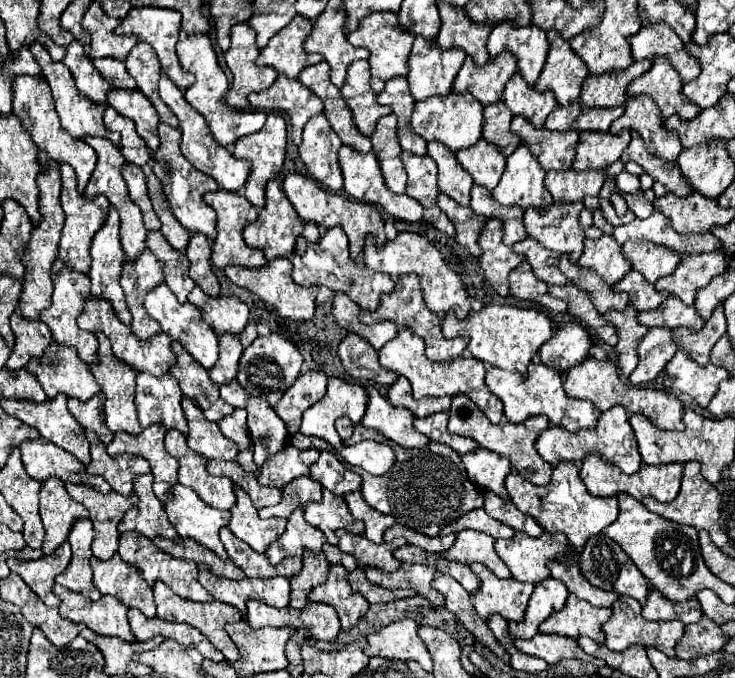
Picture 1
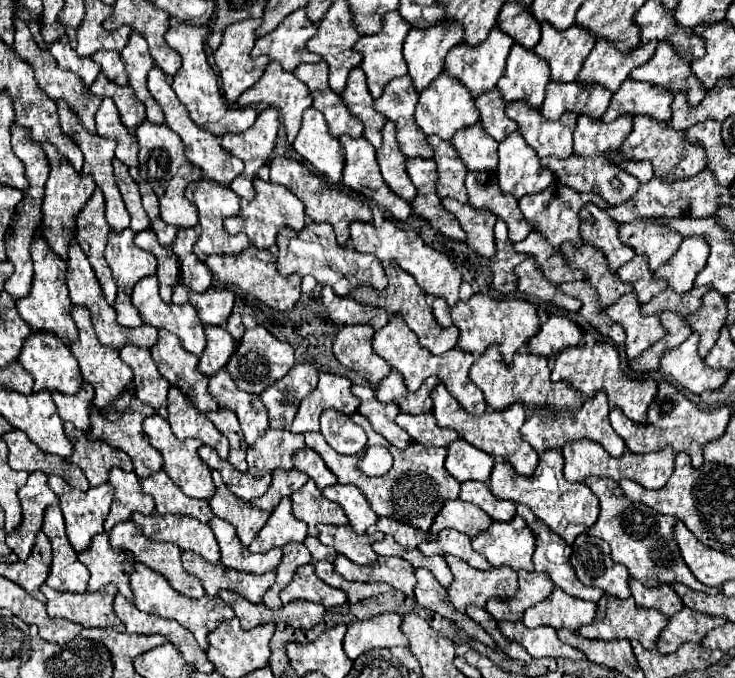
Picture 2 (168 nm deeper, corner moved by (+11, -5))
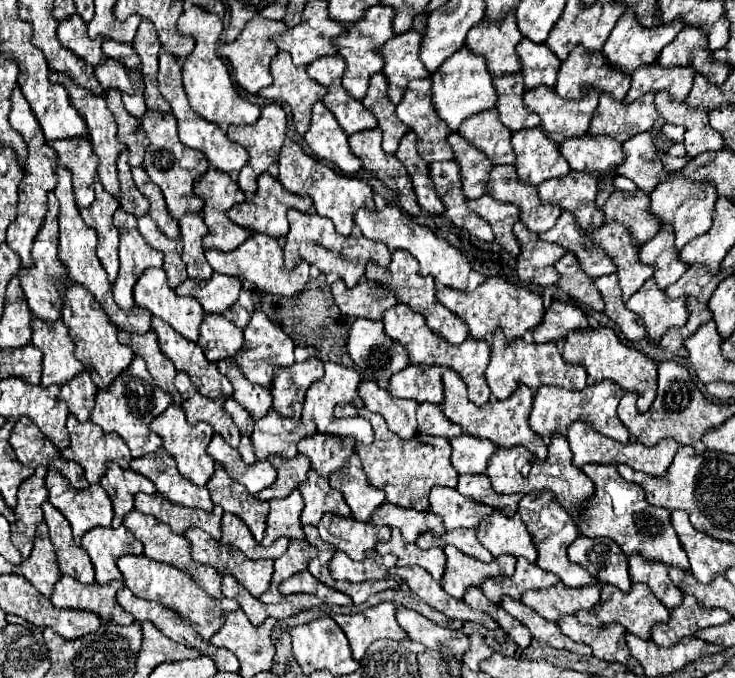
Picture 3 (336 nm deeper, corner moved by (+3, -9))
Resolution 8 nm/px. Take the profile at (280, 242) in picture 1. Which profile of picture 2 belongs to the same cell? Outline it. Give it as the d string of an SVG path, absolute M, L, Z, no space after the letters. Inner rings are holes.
M254 179L254 191L256 191L256 197L236 217L224 219L224 227L230 235L238 235L242 231L248 235L248 239L252 241L254 247L270 249L272 245L276 245L276 233L280 231L280 227L290 227L294 231L304 229L306 225L304 223L304 205L286 187Z

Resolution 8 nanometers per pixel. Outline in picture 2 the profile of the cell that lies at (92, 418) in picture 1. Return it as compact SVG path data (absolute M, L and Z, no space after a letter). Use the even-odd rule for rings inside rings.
M84 383L84 387L76 395L64 395L64 393L54 391L52 399L56 403L56 409L62 421L70 421L76 429L84 433L90 431L90 409L92 409L92 399L94 399L92 385Z

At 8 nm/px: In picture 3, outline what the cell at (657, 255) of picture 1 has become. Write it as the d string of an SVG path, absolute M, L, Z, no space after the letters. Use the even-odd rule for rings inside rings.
M670 171L668 179L656 185L656 191L650 193L650 199L650 209L660 217L660 221L672 225L676 233L676 249L680 251L690 239L708 231L708 227L712 225L712 211L718 195L712 183L692 183L692 179L684 179L680 171Z

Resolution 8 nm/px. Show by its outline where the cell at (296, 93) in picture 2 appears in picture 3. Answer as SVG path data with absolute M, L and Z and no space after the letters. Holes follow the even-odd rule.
M278 51L272 59L274 83L258 95L276 103L288 103L296 123L296 131L304 135L310 127L312 105L326 95L326 87L318 85L306 75L306 67L294 67L286 51Z

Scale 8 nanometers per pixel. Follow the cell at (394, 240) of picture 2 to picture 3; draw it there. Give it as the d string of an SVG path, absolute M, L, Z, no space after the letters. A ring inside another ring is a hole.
M386 203L382 211L362 207L360 211L356 211L354 221L362 229L364 237L386 243L390 251L394 251L394 249L410 251L412 257L420 263L420 275L432 275L440 287L454 287L460 291L464 291L468 287L468 273L472 271L468 257L460 249L450 245L446 239L440 239L426 225L414 223L404 211L400 211L398 205Z

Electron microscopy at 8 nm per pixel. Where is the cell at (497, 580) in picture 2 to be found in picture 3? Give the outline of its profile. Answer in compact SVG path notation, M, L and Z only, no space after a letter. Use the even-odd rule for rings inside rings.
M446 545L444 553L446 553L446 569L444 569L444 579L440 579L440 585L448 595L456 599L462 599L464 591L470 585L480 587L486 577L514 575L516 557L512 555L500 555L494 557L492 563L484 563L478 561L476 557L464 555L452 545Z

